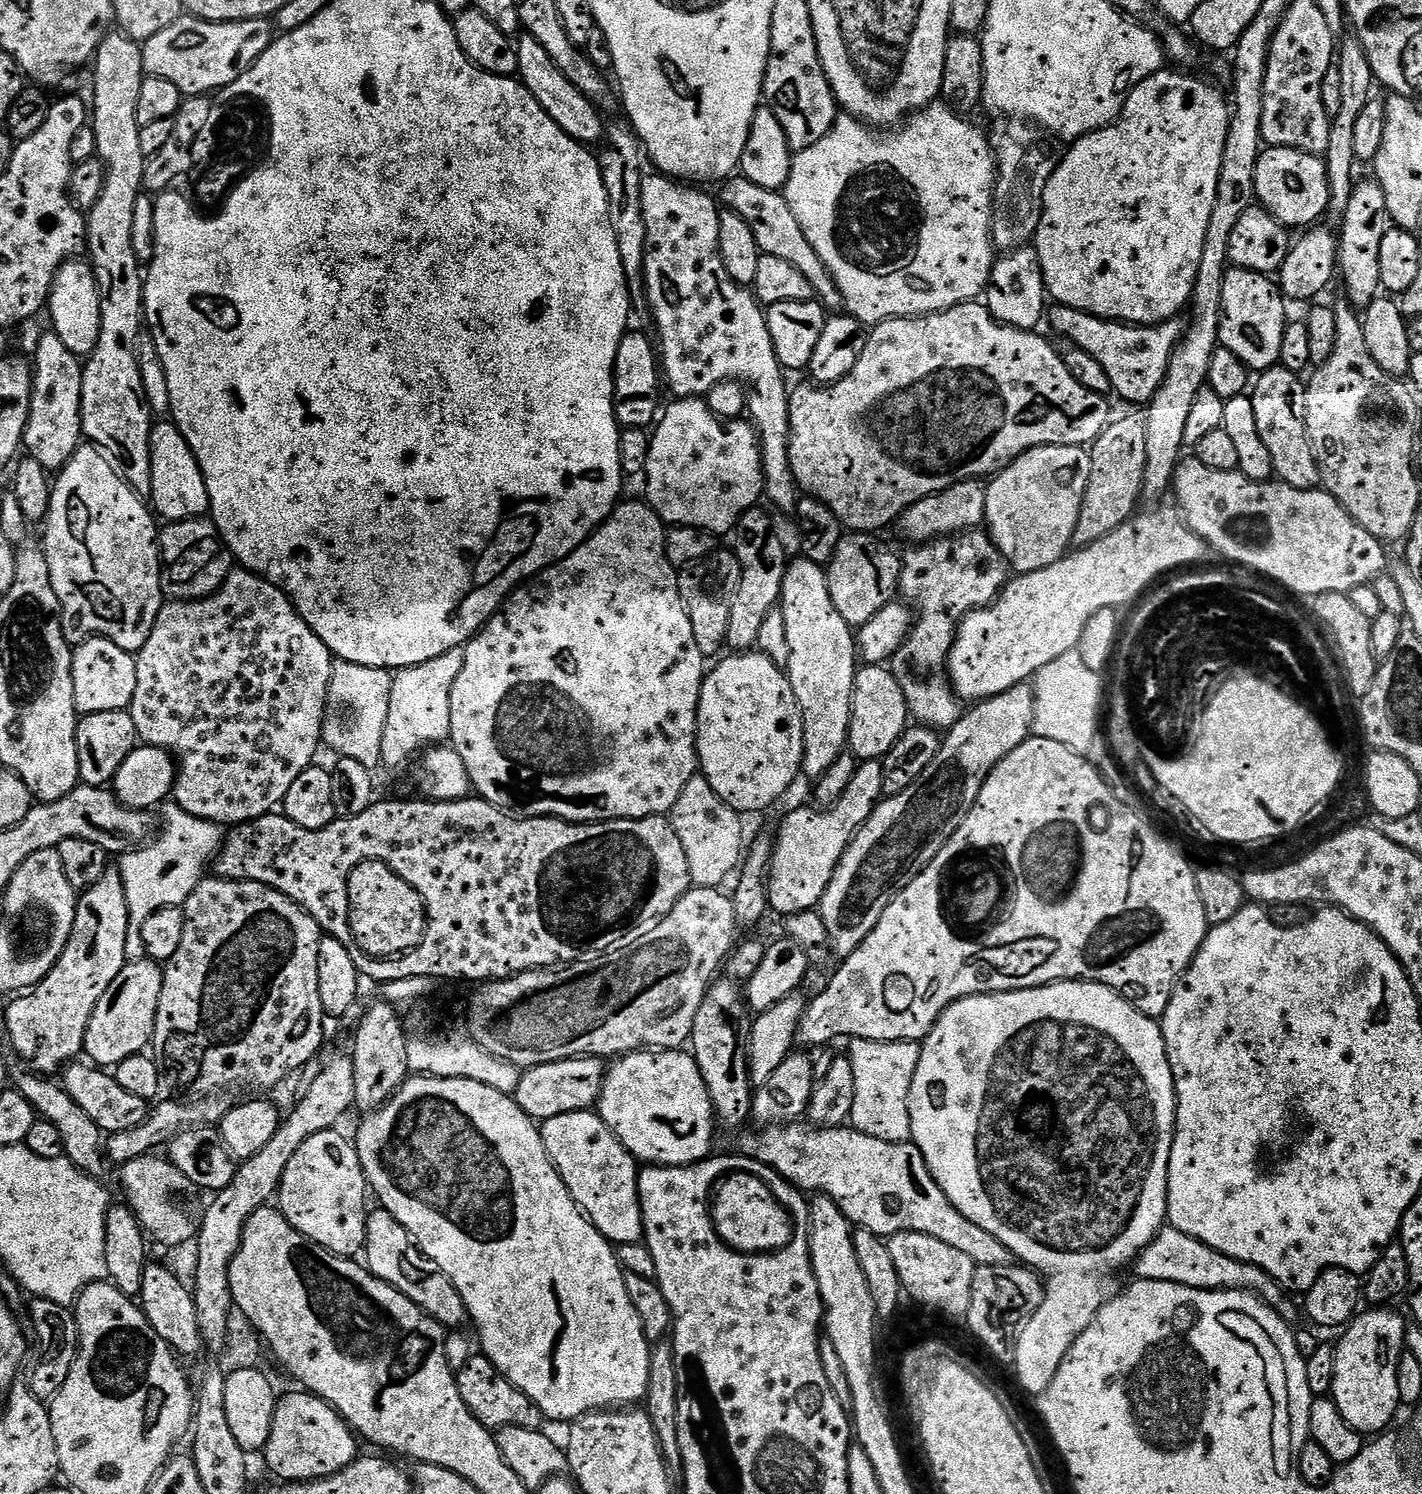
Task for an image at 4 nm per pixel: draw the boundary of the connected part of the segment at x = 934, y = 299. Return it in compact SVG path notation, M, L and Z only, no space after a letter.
M933 102L927 108L921 108L919 112L907 117L895 130L888 131L873 130L853 116L840 114L826 138L822 138L822 142L814 142L814 146L793 155L790 178L788 185L782 189L782 194L790 210L794 210L794 218L798 218L798 226L802 226L802 234L806 234L810 246L818 250L818 258L822 258L822 262L830 270L844 299L843 307L847 315L860 320L865 326L875 326L883 320L929 316L932 312L944 312L959 304L973 303L985 295L994 263L992 199L996 189L997 163L991 139L987 135L983 136L968 120L971 119L952 111L943 102Z

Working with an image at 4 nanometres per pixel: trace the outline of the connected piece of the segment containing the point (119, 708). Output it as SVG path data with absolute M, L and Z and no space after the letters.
M94 636L75 645L72 677L77 713L89 716L103 712L123 712L132 703L134 686L138 686L136 658L133 653L122 650L122 646L114 646L114 642Z

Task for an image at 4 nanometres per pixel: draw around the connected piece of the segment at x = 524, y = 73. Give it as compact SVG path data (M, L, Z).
M521 35L515 41L515 46L518 54L518 79L526 86L526 90L530 90L530 94L534 94L534 98L538 98L538 106L542 106L542 110L546 110L546 114L550 114L550 118L558 122L560 129L579 144L599 145L606 136L605 117L600 109L585 98L582 90L578 90L578 86L574 86L574 82L570 82L570 78L566 78L566 74L562 74L558 66L554 66L554 58L546 54L546 49L539 44L538 38Z

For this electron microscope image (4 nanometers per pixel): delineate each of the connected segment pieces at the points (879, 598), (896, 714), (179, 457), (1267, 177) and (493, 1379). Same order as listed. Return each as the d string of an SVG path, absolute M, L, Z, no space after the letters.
M872 534L841 535L838 550L832 561L826 566L830 598L834 598L834 606L838 610L838 614L842 614L842 618L846 618L846 622L853 626L870 622L870 618L874 618L874 614L878 614L878 610L893 603L900 586L901 557L895 556L882 541L876 539L880 538Z
M869 664L861 667L854 678L852 691L852 717L848 727L848 748L857 761L883 761L890 754L890 750L901 740L910 727L908 703L902 694L902 686L894 678L894 674L887 667L878 664Z
M171 422L153 423L150 434L150 474L152 475L151 507L164 522L198 520L209 515L208 491L202 470L182 434Z
M1265 147L1258 158L1258 166L1254 174L1254 186L1256 187L1256 200L1259 207L1265 208L1278 223L1283 224L1289 230L1295 230L1295 228L1300 228L1299 230L1311 229L1319 221L1316 219L1323 212L1329 211L1330 182L1324 165L1324 157L1315 156L1306 150Z
M469 1355L468 1361L455 1369L455 1373L458 1394L462 1394L462 1402L466 1402L470 1414L474 1414L474 1418L478 1418L478 1422L482 1422L482 1426L486 1426L489 1430L510 1426L539 1429L543 1425L540 1423L545 1423L546 1417L540 1411L540 1407L526 1394L522 1394L522 1390L515 1388L487 1356Z

